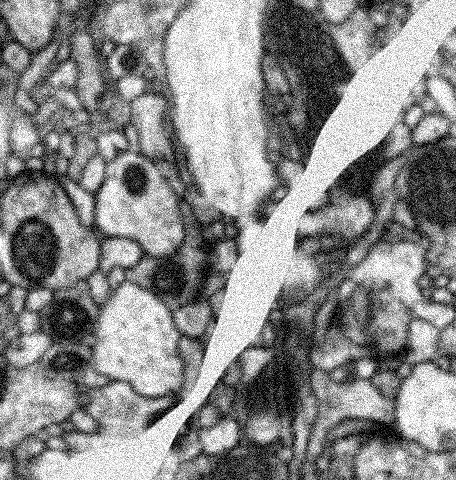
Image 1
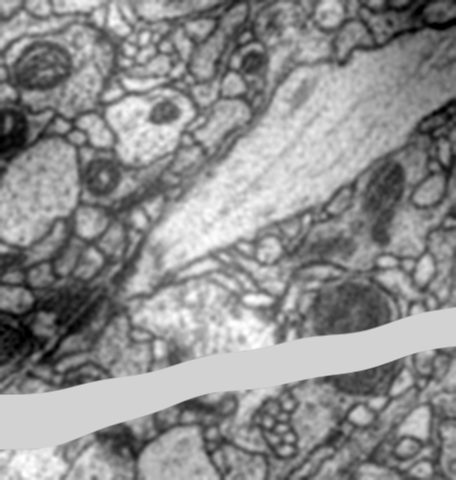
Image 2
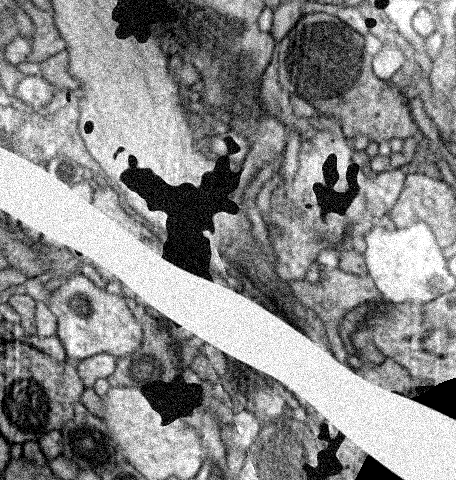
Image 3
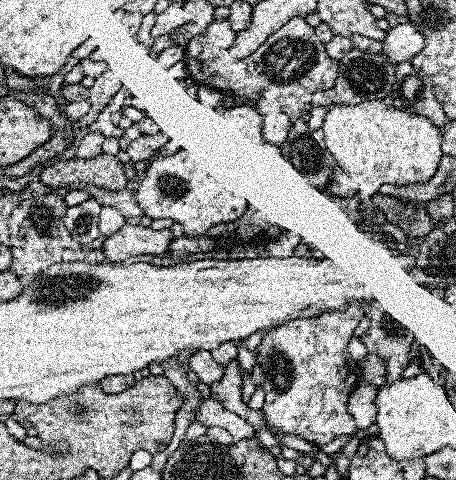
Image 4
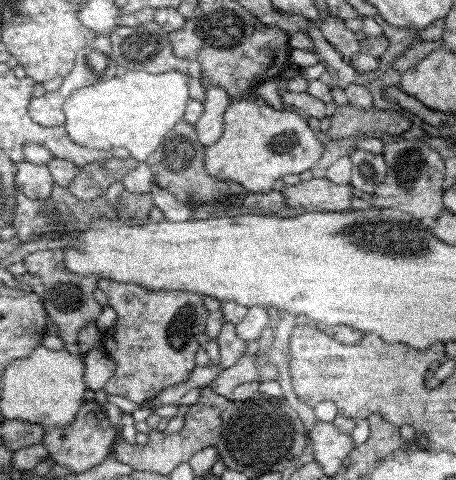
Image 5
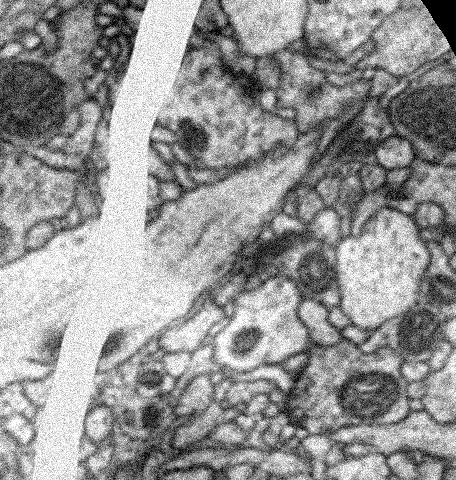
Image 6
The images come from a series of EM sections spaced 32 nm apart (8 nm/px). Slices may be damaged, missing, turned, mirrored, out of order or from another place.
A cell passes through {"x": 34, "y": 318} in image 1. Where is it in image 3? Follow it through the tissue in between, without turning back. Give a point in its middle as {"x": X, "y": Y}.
{"x": 62, "y": 468}

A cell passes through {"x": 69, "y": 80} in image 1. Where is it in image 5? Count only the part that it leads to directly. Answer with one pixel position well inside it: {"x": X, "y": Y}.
{"x": 359, "y": 95}

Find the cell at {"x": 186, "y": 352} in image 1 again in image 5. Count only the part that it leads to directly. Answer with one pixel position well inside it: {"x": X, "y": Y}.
{"x": 4, "y": 109}

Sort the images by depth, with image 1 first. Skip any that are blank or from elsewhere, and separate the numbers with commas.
1, 3, 2, 6, 4, 5

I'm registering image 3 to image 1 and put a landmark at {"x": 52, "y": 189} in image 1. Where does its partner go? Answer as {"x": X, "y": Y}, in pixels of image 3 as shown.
{"x": 20, "y": 350}

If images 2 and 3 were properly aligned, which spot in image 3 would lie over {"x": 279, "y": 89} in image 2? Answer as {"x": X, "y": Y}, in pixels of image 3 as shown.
{"x": 91, "y": 153}

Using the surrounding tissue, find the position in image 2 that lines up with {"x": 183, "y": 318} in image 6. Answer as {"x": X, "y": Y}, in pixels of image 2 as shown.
{"x": 237, "y": 133}

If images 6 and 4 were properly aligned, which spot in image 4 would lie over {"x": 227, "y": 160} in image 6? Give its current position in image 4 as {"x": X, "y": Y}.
{"x": 289, "y": 331}

